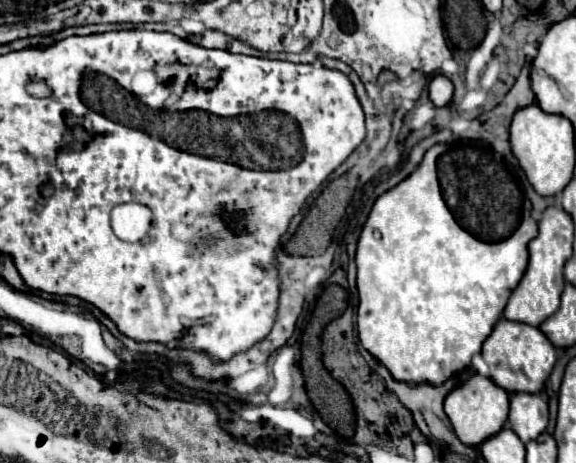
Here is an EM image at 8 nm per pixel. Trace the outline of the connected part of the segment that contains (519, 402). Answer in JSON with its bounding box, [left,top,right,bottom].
[508,395,548,443]

